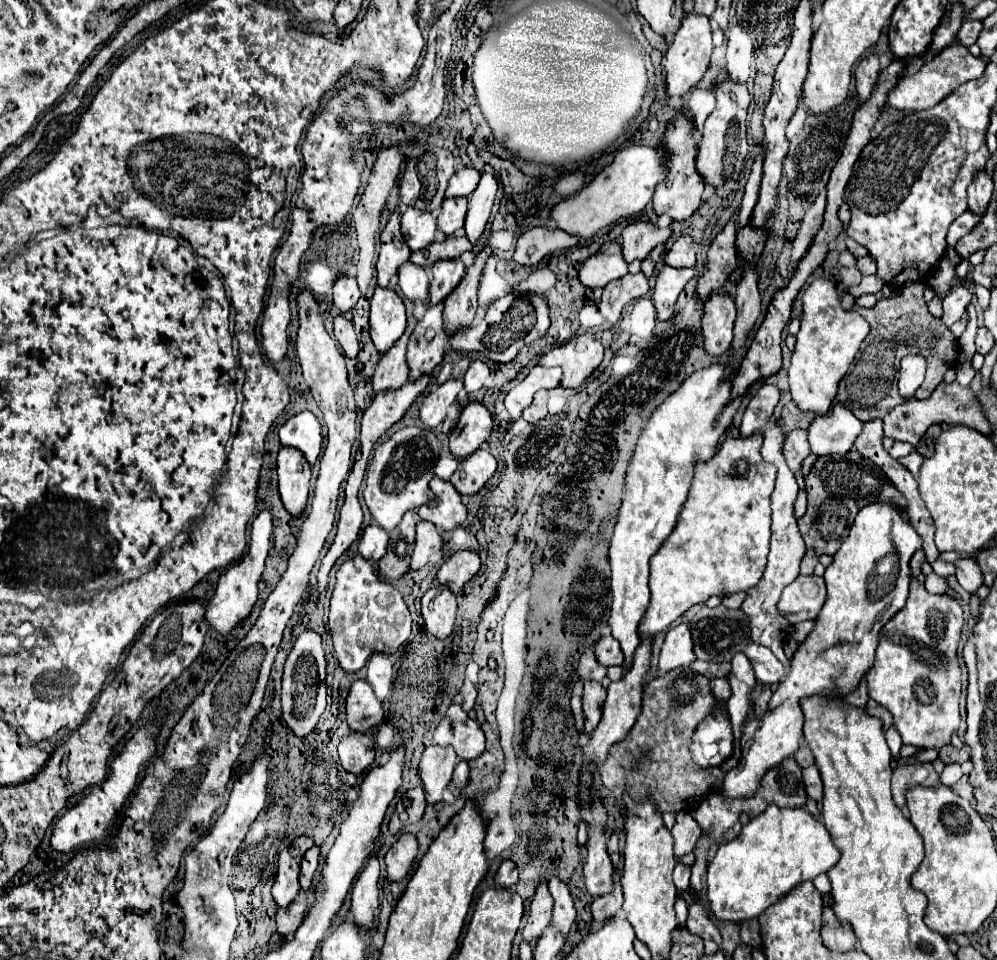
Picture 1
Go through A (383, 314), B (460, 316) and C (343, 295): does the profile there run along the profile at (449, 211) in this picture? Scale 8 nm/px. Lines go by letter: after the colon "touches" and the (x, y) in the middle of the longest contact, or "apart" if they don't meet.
A: apart
B: apart
C: apart

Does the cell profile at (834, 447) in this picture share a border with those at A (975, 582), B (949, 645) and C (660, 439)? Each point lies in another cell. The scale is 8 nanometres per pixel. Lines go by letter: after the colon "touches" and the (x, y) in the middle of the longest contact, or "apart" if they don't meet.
A: apart
B: apart
C: apart

